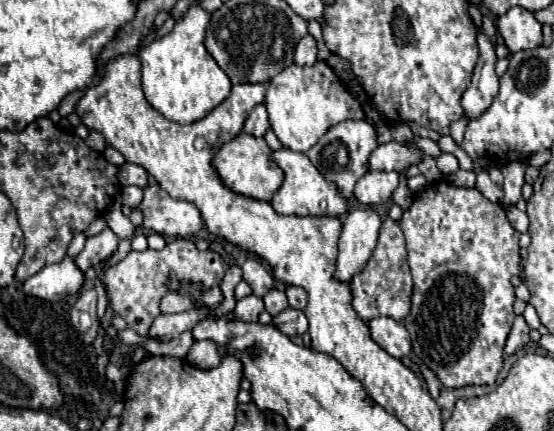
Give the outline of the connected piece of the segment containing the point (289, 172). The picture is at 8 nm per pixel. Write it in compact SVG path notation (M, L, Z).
M288 148L274 150L270 160L278 164L284 172L284 182L274 192L270 204L278 214L320 214L320 216L342 216L346 212L346 200L338 194L338 190L324 180L324 176L312 166L310 158L302 152L294 152Z

